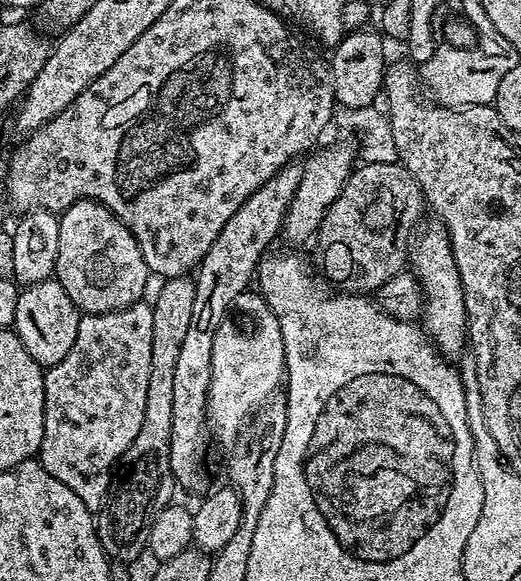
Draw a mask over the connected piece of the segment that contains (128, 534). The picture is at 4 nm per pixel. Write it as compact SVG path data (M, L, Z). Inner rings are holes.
M179 275L161 282L160 292L151 300L154 313L154 338L150 344L150 386L146 389L146 417L142 417L142 429L138 429L138 437L130 441L130 449L120 458L118 470L104 498L104 505L96 515L96 535L104 554L109 560L120 565L132 565L132 562L148 549L150 525L154 525L154 517L163 507L173 502L178 484L170 469L170 437L172 436L172 418L174 417L174 365L178 361L178 353L182 353L182 340L186 337L186 329L190 329L190 317L194 317L195 282L188 275Z

